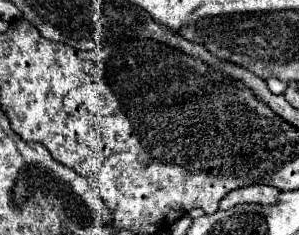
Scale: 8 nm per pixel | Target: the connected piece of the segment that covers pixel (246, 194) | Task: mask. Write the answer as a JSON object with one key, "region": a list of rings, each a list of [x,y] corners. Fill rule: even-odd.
{"region":[[[246,186],[242,190],[234,190],[234,194],[226,194],[220,202],[220,210],[228,210],[238,204],[278,204],[280,192],[272,186]]]}

